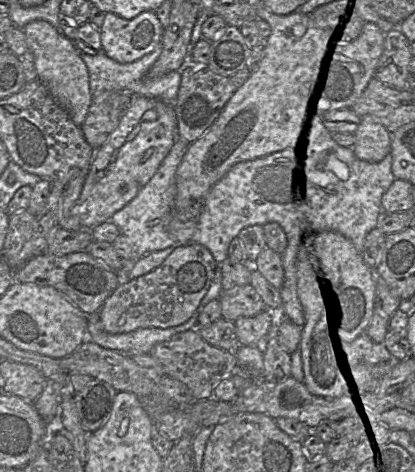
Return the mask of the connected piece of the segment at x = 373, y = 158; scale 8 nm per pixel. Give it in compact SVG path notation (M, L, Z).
M366 115L356 131L356 143L353 151L357 158L367 162L380 162L388 154L391 154L392 133L375 117Z

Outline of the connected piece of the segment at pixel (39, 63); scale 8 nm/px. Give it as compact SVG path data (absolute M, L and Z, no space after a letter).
M35 20L23 28L29 49L34 56L37 79L42 82L52 97L63 107L74 124L81 126L92 102L89 74L80 57L75 42L44 20Z

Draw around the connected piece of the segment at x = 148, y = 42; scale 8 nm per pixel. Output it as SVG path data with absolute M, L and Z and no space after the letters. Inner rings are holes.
M144 11L131 20L106 12L99 30L104 54L123 64L151 53L164 33L156 11Z

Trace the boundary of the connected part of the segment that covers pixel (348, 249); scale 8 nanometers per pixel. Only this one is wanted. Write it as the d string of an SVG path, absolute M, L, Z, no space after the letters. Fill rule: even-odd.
M320 230L303 244L297 262L297 294L304 313L299 345L304 384L309 392L322 398L342 396L351 378L351 350L358 336L368 333L375 312L377 274L364 261L354 244L336 230Z

